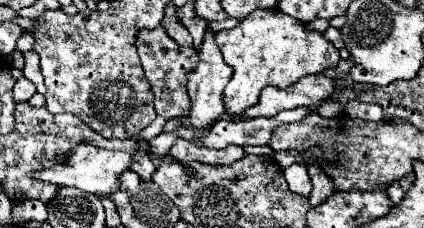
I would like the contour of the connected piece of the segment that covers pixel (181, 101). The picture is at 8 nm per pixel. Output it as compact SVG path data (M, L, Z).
M163 27L157 29L143 29L137 35L137 51L141 57L141 67L145 71L145 77L151 83L151 91L155 95L155 111L163 119L173 117L187 117L189 115L189 95L187 95L187 73L195 71L197 63L197 51L191 47L179 47L171 37L163 31Z

